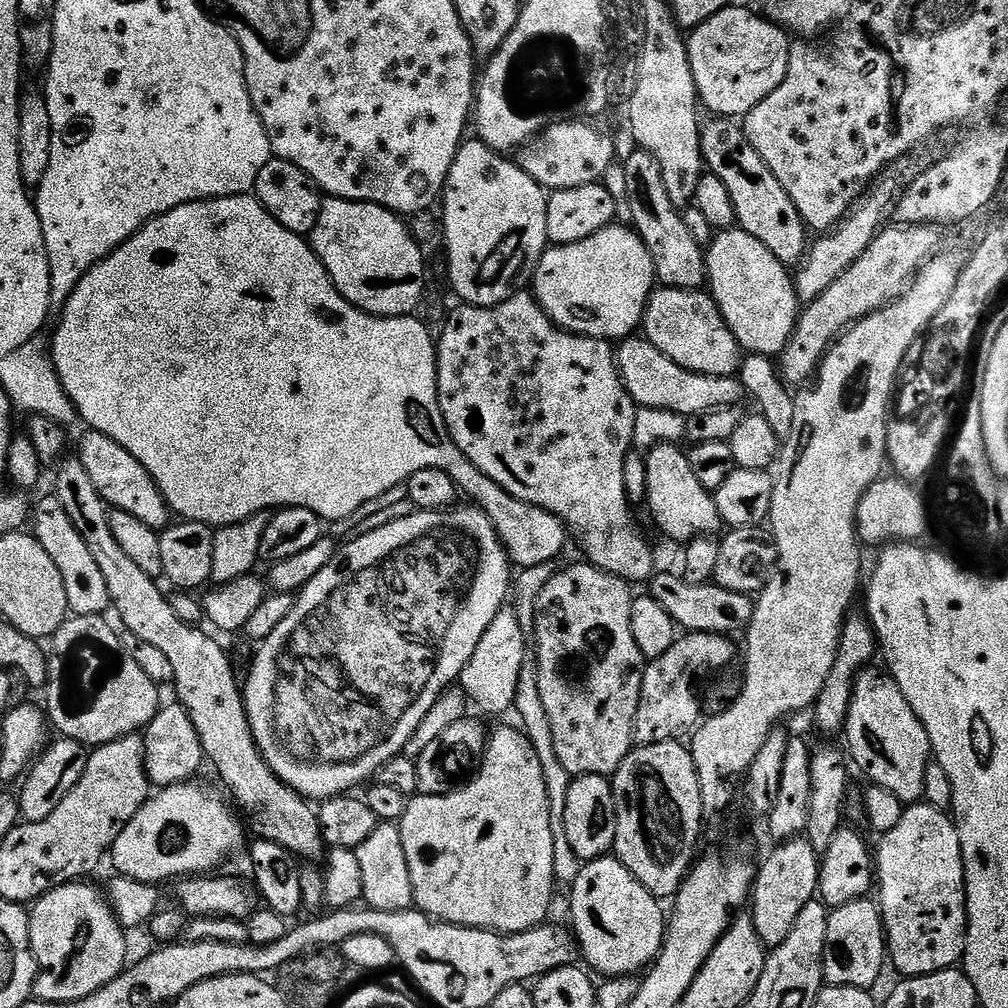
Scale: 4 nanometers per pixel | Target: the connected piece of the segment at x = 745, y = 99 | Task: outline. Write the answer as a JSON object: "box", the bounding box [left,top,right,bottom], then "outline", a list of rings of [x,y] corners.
{"box":[686,6,792,118],"outline":[[[735,6],[723,8],[721,12],[714,14],[714,18],[691,29],[686,43],[699,103],[720,118],[743,118],[750,110],[754,110],[754,106],[758,106],[758,102],[762,102],[774,90],[778,90],[788,73],[792,53],[790,36],[785,29],[763,15],[755,16],[748,8]]]}

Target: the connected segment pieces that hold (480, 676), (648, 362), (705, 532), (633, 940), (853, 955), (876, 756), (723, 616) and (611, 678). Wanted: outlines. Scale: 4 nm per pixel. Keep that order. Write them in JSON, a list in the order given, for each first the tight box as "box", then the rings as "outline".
[{"box":[459,606,524,716],"outline":[[[506,606],[498,614],[494,614],[490,630],[482,634],[474,655],[470,657],[470,662],[466,662],[464,673],[459,679],[465,697],[492,716],[511,710],[512,703],[516,700],[516,691],[520,688],[520,675],[524,672],[524,628],[520,625],[520,616],[515,610],[517,611],[515,607]]]},{"box":[615,338,746,418],"outline":[[[625,338],[619,341],[615,349],[616,364],[620,368],[620,377],[626,386],[626,390],[632,396],[632,401],[642,408],[656,408],[659,412],[677,412],[685,418],[694,414],[702,414],[706,410],[718,410],[719,408],[735,408],[743,405],[746,400],[745,388],[736,376],[707,376],[686,370],[678,366],[662,350],[658,350],[646,338]]]},{"box":[646,444,722,545],"outline":[[[659,444],[647,449],[646,459],[646,505],[652,511],[652,520],[664,536],[687,545],[699,536],[711,537],[712,532],[722,528],[716,497],[703,488],[690,468],[688,452],[675,444]]]},{"box":[570,855,666,978],"outline":[[[615,855],[600,856],[596,860],[587,861],[577,871],[575,882],[570,885],[572,892],[572,924],[577,944],[580,945],[580,955],[583,963],[593,973],[601,972],[604,978],[628,978],[641,968],[647,969],[660,955],[660,947],[664,944],[666,931],[666,912],[662,909],[661,901],[650,895],[646,886],[622,866]]]},{"box":[824,899,886,989],"outline":[[[875,899],[846,902],[846,906],[831,909],[824,943],[824,978],[829,985],[875,989],[886,968],[886,937],[884,918]]]},{"box":[842,667,933,806],"outline":[[[865,667],[852,684],[848,721],[842,729],[842,736],[848,739],[847,755],[855,767],[857,764],[869,776],[872,784],[890,790],[906,806],[921,803],[926,770],[933,759],[926,726],[914,714],[913,701],[898,690],[896,679],[887,671],[879,672],[872,667]]]},{"box":[650,575,754,637],"outline":[[[653,575],[650,581],[650,594],[670,614],[681,629],[689,633],[711,632],[713,636],[731,637],[732,632],[743,633],[752,621],[754,600],[752,596],[726,590],[721,584],[709,582],[702,584],[685,584],[679,575]]]},{"box":[535,562,646,777],"outline":[[[579,562],[569,568],[553,571],[550,582],[540,592],[536,599],[536,693],[535,695],[546,706],[546,718],[550,718],[550,734],[554,734],[554,754],[558,754],[558,762],[568,772],[569,776],[603,776],[611,777],[620,769],[620,764],[627,758],[634,747],[634,733],[636,730],[636,711],[640,701],[640,691],[644,681],[646,661],[638,650],[638,642],[634,642],[634,630],[630,630],[630,610],[634,592],[631,592],[629,581],[618,578],[609,572],[603,572],[593,564]]]}]

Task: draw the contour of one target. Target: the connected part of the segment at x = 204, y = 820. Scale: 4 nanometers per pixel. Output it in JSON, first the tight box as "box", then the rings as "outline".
{"box":[110,782,246,886],"outline":[[[185,782],[159,789],[140,807],[138,814],[134,814],[134,818],[124,827],[122,834],[118,834],[115,844],[110,849],[110,861],[112,860],[119,875],[137,880],[139,884],[160,886],[163,885],[163,880],[172,880],[175,876],[191,878],[215,873],[218,869],[216,867],[231,852],[239,850],[240,843],[244,840],[244,832],[246,836],[245,825],[239,819],[236,821],[232,817],[231,807],[228,809],[214,793],[207,792],[202,785],[196,783]]]}

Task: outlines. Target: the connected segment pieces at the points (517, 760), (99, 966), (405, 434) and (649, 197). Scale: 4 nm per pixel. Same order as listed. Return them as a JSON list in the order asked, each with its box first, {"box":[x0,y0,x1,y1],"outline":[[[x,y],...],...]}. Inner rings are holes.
[{"box":[398,728,558,932],"outline":[[[516,728],[491,729],[486,740],[484,759],[481,760],[478,771],[464,787],[457,792],[445,796],[415,795],[405,803],[404,816],[398,822],[402,850],[406,850],[406,862],[410,870],[412,883],[412,898],[419,911],[446,924],[461,924],[467,928],[489,928],[491,932],[525,932],[537,928],[539,924],[549,919],[548,911],[552,908],[552,891],[558,888],[554,874],[556,865],[556,843],[550,830],[550,798],[546,798],[546,778],[542,775],[542,762],[538,762],[538,754],[534,754],[534,746],[523,731]]]},{"box":[28,882,129,1006],"outline":[[[73,882],[51,888],[46,895],[41,896],[31,905],[28,929],[30,946],[38,969],[32,987],[32,996],[37,1000],[43,1000],[45,1005],[70,1006],[76,1000],[94,994],[99,988],[104,988],[114,978],[118,978],[129,963],[125,929],[116,921],[105,893],[101,889],[99,892],[94,885],[88,883],[92,882]]]},{"box":[50,194,469,529],"outline":[[[245,194],[243,196],[219,196],[217,200],[195,200],[189,204],[178,206],[166,214],[157,216],[149,224],[138,229],[132,237],[126,241],[121,248],[116,248],[105,260],[98,263],[80,279],[78,286],[70,294],[70,298],[64,303],[64,307],[59,309],[60,321],[56,324],[56,329],[52,332],[52,344],[50,343],[50,355],[52,365],[56,368],[58,378],[66,390],[66,394],[72,399],[72,405],[76,407],[76,415],[81,421],[88,423],[87,427],[93,432],[106,434],[118,446],[125,448],[138,462],[148,471],[150,478],[158,486],[158,490],[164,496],[164,501],[168,503],[169,509],[176,512],[177,517],[184,520],[193,520],[199,524],[207,524],[213,529],[224,528],[227,524],[237,524],[246,518],[250,518],[259,512],[271,513],[273,510],[282,508],[305,508],[310,510],[321,521],[328,520],[348,520],[351,521],[361,510],[367,509],[371,500],[376,500],[379,496],[384,496],[387,492],[392,492],[396,487],[407,485],[408,480],[418,470],[426,470],[430,466],[435,466],[438,470],[451,472],[453,477],[460,478],[464,468],[469,467],[468,459],[461,456],[459,450],[452,443],[448,427],[444,421],[444,415],[440,409],[440,391],[436,385],[436,346],[437,341],[428,333],[428,328],[422,321],[416,320],[415,315],[411,316],[371,316],[369,312],[363,312],[361,308],[356,308],[346,297],[334,286],[326,266],[316,257],[316,251],[312,249],[311,243],[305,237],[286,230],[279,224],[269,212],[261,206],[255,195]]]},{"box":[624,150,708,292],"outline":[[[632,150],[629,154],[628,161],[624,164],[624,192],[628,195],[628,216],[632,219],[631,227],[642,238],[646,250],[650,250],[650,258],[656,267],[657,281],[665,288],[677,288],[687,292],[703,289],[708,278],[705,249],[700,248],[698,242],[694,242],[694,237],[690,235],[690,230],[686,230],[681,209],[670,202],[670,196],[666,194],[666,186],[662,183],[662,170],[649,152]]]}]

